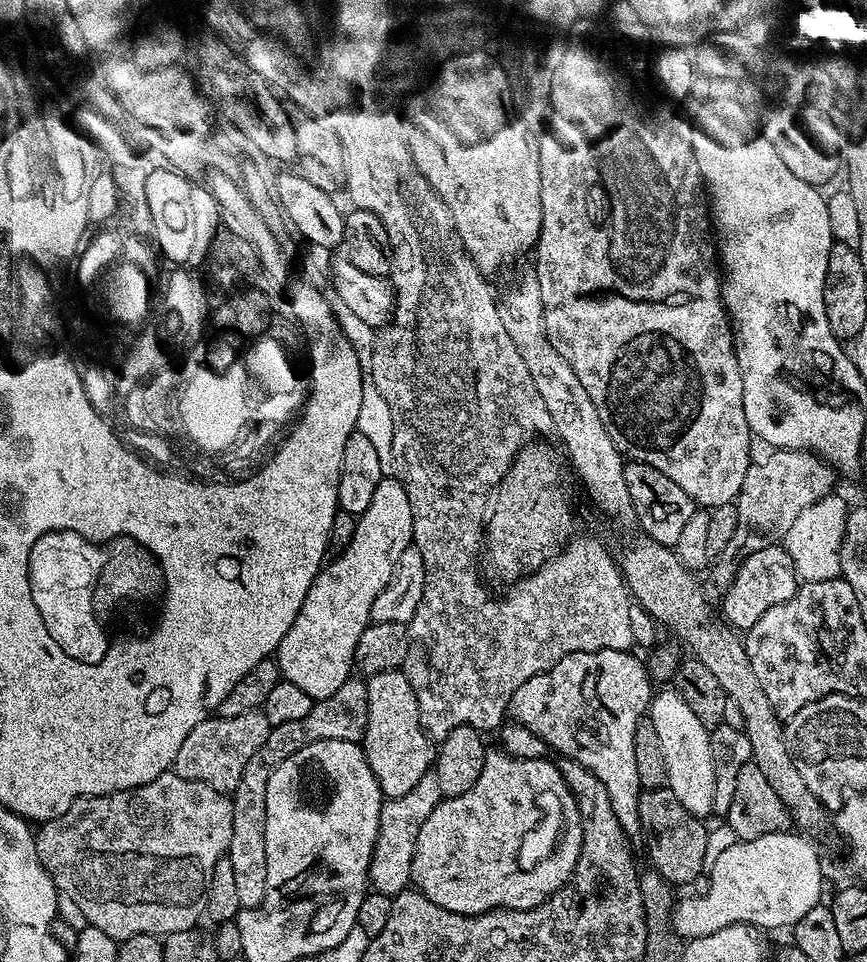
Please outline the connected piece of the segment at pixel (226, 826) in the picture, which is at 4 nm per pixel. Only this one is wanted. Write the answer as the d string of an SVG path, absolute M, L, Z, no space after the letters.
M169 770L158 778L154 778L154 782L146 782L137 788L127 788L121 792L107 792L101 796L86 796L76 800L66 810L66 814L53 820L43 821L39 825L40 832L38 828L35 833L35 838L38 858L44 869L50 874L57 893L70 894L70 898L74 898L74 903L82 909L82 914L86 914L91 927L110 934L112 940L119 942L126 938L134 938L134 934L150 934L163 938L169 936L171 932L194 928L201 923L204 905L208 903L210 878L218 858L227 853L232 841L233 826L232 802L225 793L214 790L214 786L210 786L206 782L182 778L176 771Z

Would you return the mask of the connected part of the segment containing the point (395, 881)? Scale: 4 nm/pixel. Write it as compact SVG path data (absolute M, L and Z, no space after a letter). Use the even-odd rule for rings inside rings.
M420 792L416 797L400 796L397 800L388 800L381 806L380 833L375 833L372 857L368 863L368 883L371 891L395 898L409 885L415 839L426 818L430 818L432 813L432 808L427 804L427 794Z

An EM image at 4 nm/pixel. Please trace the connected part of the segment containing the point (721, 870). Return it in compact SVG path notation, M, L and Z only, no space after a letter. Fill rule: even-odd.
M793 833L767 835L741 843L738 849L727 847L715 855L711 868L714 877L706 892L706 896L697 903L696 914L699 925L709 931L717 931L727 925L740 923L744 926L760 928L793 927L810 909L819 905L824 879L818 867L814 854L810 855L803 837Z

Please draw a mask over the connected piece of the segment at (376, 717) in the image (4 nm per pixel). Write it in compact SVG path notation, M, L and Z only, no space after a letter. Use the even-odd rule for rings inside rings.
M393 670L367 677L367 715L362 725L364 760L384 784L400 784L412 776L416 763L430 747L416 715L416 696L403 671Z

